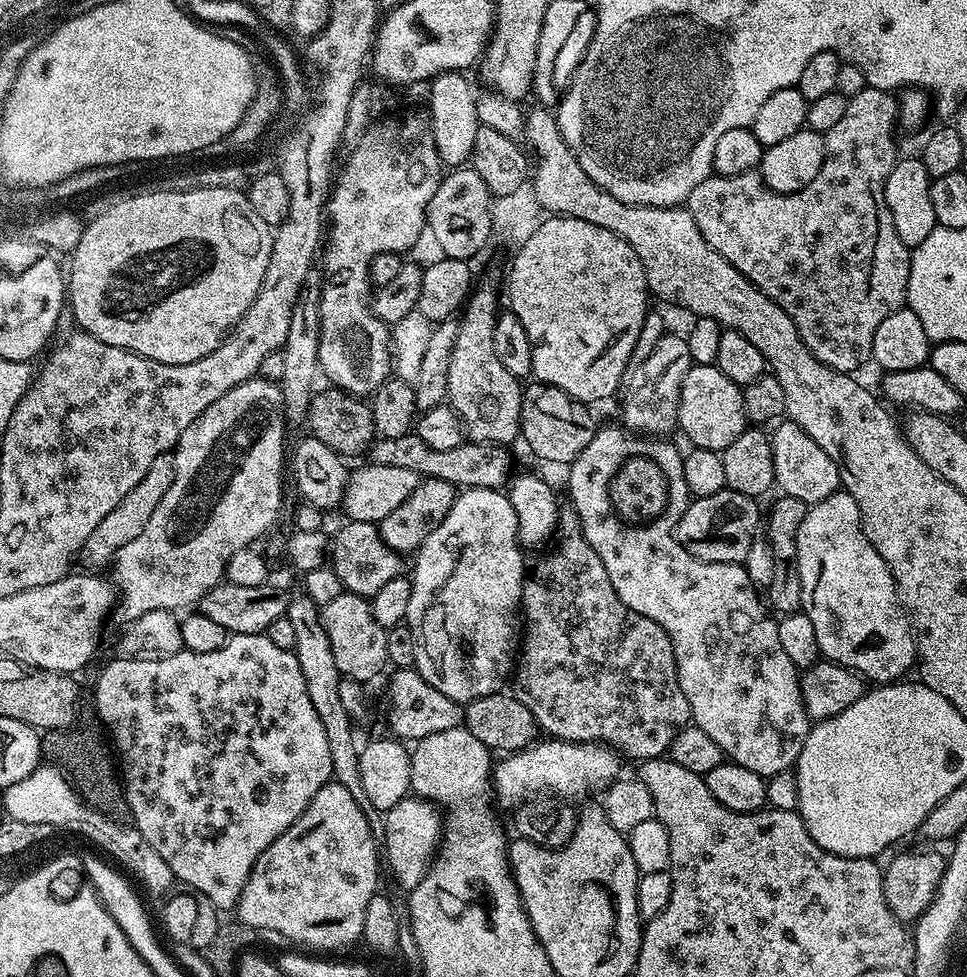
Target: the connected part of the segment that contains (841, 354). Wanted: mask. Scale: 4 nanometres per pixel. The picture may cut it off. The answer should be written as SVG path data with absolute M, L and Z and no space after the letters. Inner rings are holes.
M865 86L861 92L848 97L848 105L840 119L824 138L824 165L822 170L818 170L818 178L810 182L797 192L782 194L781 192L771 192L764 184L759 171L738 174L737 176L717 176L715 174L707 176L690 194L686 201L688 213L698 222L698 230L734 270L738 270L747 280L758 286L766 298L778 302L786 314L790 314L790 322L798 330L802 342L812 353L818 362L830 366L839 372L849 374L859 373L859 368L864 363L872 360L872 347L874 346L874 330L878 330L878 325L882 323L882 318L886 318L890 313L896 312L899 308L905 307L908 299L908 283L910 282L910 262L912 261L911 251L898 238L898 230L894 230L894 218L890 218L890 210L886 206L884 197L884 187L886 178L890 178L890 170L896 164L898 153L896 153L896 132L898 133L898 100L892 92L883 92L881 88L869 88Z

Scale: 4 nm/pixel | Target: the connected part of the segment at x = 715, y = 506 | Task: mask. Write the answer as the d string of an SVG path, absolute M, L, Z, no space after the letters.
M725 486L718 494L695 497L689 503L688 509L682 514L682 518L676 524L674 533L676 540L684 545L691 556L698 558L704 564L743 564L746 554L750 554L750 546L758 535L758 529L762 524L762 508L755 499L746 494L733 492L731 488Z

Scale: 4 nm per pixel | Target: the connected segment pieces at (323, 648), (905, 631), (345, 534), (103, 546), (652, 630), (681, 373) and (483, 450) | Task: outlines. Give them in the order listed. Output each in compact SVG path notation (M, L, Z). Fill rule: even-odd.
M298 594L296 597L293 595L289 599L285 616L294 628L295 646L293 652L298 658L303 677L306 678L307 693L310 695L314 710L322 719L326 738L329 739L333 779L335 783L346 786L350 794L353 795L358 806L362 808L362 812L366 814L371 836L378 844L382 844L386 832L385 818L383 813L370 803L370 798L367 797L366 790L363 789L362 778L358 771L360 748L354 740L352 719L340 702L338 686L342 677L335 665L334 654L331 653L330 640L326 635L326 630L322 627L319 609L319 606L305 594Z
M843 490L830 494L830 498L822 498L822 502L818 502L809 507L806 518L798 530L798 538L796 541L798 542L796 569L798 570L798 582L802 588L800 606L803 612L810 618L810 623L814 626L814 634L818 638L821 657L825 660L831 660L833 664L841 664L843 668L850 668L852 671L858 672L864 677L865 681L875 682L877 685L899 681L901 677L903 677L900 675L902 675L908 667L913 667L913 665L916 664L916 637L910 631L908 614L905 612L904 605L900 603L900 598L896 594L894 578L890 574L886 562L882 562L882 554L878 554L878 550L874 550L874 546L866 538L864 527L860 524L858 502L854 502L854 498L850 498L850 494Z
M348 520L330 536L330 567L341 579L343 591L353 592L365 598L378 594L381 586L386 586L393 578L405 575L405 557L382 542L377 525L361 520Z
M172 452L158 454L158 458L154 458L154 466L150 466L150 470L146 470L146 478L142 478L142 482L138 482L138 486L134 486L134 490L130 490L130 494L126 498L122 498L120 505L114 510L110 510L110 514L106 514L106 518L102 518L102 522L98 522L94 534L90 534L90 538L86 538L82 553L82 560L92 567L89 569L107 569L116 559L116 552L122 550L122 546L126 546L126 542L130 542L132 539L138 538L138 534L142 534L146 522L150 522L150 514L154 514L154 510L158 510L158 502L162 502L166 490L170 490L170 482L174 482L175 465L176 458Z
M564 506L559 509L556 515L556 531L554 533L554 545L556 549L553 552L541 551L536 561L531 561L530 567L527 569L524 577L524 585L522 586L522 594L520 595L520 602L522 605L522 643L518 648L518 659L514 664L514 679L511 681L511 691L518 698L518 702L522 702L522 706L526 706L526 710L530 710L530 714L534 714L536 719L536 727L541 733L547 734L549 737L558 740L574 740L578 744L603 744L615 750L621 757L636 760L635 762L643 762L646 760L659 760L667 753L669 746L674 742L674 738L684 728L689 727L692 715L690 714L690 702L686 702L686 694L682 694L682 686L678 686L678 674L676 673L676 659L672 650L672 643L666 634L666 630L662 630L662 626L658 626L658 622L650 622L650 618L646 618L642 614L638 614L634 610L630 610L630 606L626 606L626 602L622 602L622 598L618 598L618 594L614 590L614 586L610 582L610 574L606 574L606 566L602 566L602 558L598 558L598 554L594 554L594 548L590 546L590 542L586 542L584 531L580 525L580 519L576 513L576 509L571 506Z
M665 334L654 346L654 354L642 362L642 366L632 368L630 379L627 381L624 392L624 421L623 427L627 431L641 436L664 438L668 432L676 432L678 428L678 406L680 405L680 387L682 378L692 369L690 346L683 335L672 336Z
M415 431L407 432L402 438L376 438L370 445L371 452L371 463L381 464L382 466L403 466L405 470L414 470L414 474L418 474L421 478L450 482L460 490L466 488L494 488L500 490L509 483L514 472L512 470L512 456L508 453L511 451L507 447L498 444L465 442L454 446L454 450L430 450L430 446L426 446L426 442L422 442L422 438L418 438Z

